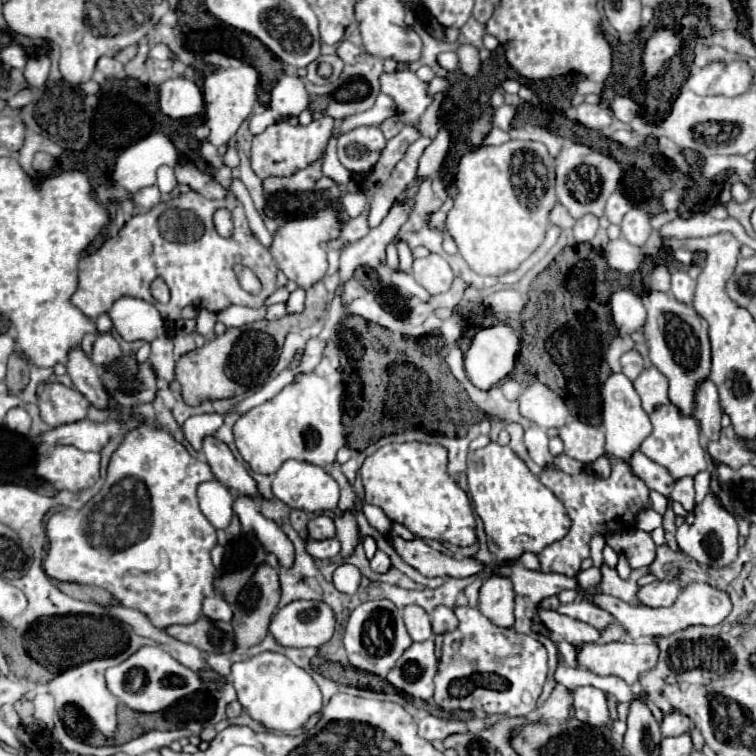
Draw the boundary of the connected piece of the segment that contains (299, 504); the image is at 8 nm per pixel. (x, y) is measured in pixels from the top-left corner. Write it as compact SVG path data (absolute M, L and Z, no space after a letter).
M287 460L273 476L273 494L289 508L297 508L305 512L327 512L327 510L337 512L337 500L339 500L337 482L323 468L309 462Z

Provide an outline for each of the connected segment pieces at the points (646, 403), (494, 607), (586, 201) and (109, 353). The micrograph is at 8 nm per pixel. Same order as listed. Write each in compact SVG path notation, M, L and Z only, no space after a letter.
M655 366L645 368L637 378L635 378L635 390L641 396L643 402L643 410L647 414L651 414L653 410L657 410L659 406L667 404L667 378L663 378L663 374L659 374L659 370L655 370Z
M489 576L479 594L479 610L501 628L513 628L513 598L515 590L509 578L503 576Z
M567 142L561 148L561 152L555 158L555 174L557 198L573 218L581 218L583 214L593 214L601 218L607 198L617 190L621 180L621 168L613 158L577 142Z
M111 332L97 334L97 340L95 340L93 352L91 352L93 362L99 366L107 366L109 362L113 362L119 356L121 356L121 348L119 348L117 340L111 336Z

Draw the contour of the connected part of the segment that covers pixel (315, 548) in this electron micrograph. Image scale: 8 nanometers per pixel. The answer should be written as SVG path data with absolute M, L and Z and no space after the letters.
M309 538L305 550L313 558L325 560L325 558L335 558L339 554L339 550L341 550L341 544L339 544L337 538L331 538L331 540L313 540L313 538Z

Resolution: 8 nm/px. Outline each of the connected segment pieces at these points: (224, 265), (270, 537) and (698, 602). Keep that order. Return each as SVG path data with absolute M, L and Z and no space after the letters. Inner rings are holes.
M187 192L187 194L179 194L177 198L173 198L169 202L159 202L155 208L151 208L145 214L133 216L119 230L117 236L109 238L97 252L83 256L81 262L79 262L79 288L73 294L73 304L83 314L87 314L91 320L97 320L97 316L103 314L103 312L107 312L111 308L111 304L119 296L133 296L133 298L141 298L145 302L151 302L161 312L165 324L169 328L173 328L173 324L179 320L181 310L185 306L207 308L211 312L219 312L219 310L223 310L223 308L227 308L231 304L241 304L241 306L249 306L249 308L261 308L263 302L275 290L277 290L277 264L275 264L273 256L269 254L269 250L251 232L241 202L233 194L227 194L223 200L207 200L201 194L197 194L197 192ZM219 208L225 208L231 214L231 220L235 224L235 230L233 230L233 236L231 238L223 238L215 230L213 212L217 212ZM235 264L243 264L243 266L251 268L257 274L257 278L263 284L263 290L257 296L245 292L239 286L237 276L233 272L233 266ZM155 278L163 278L167 282L167 286L171 290L169 304L157 304L155 298L151 296L149 286L151 286L151 282Z
M237 494L235 502L233 502L233 512L239 516L243 532L245 534L251 532L263 544L263 548L269 554L277 556L277 560L283 568L289 568L293 564L291 540L283 534L283 530L273 520L265 518L259 512L259 506L257 506L255 498Z
M693 582L689 586L685 586L679 594L679 600L669 606L669 608L649 608L649 606L643 606L643 604L627 604L615 596L607 596L607 594L599 594L599 596L593 596L595 604L601 606L603 610L611 612L615 616L615 620L629 632L629 636L635 640L635 638L659 638L659 636L671 636L687 626L695 626L695 624L703 624L703 626L717 626L719 622L723 622L733 604L731 604L731 598L727 592L719 590L719 588L713 588L709 584L703 584L703 582Z

